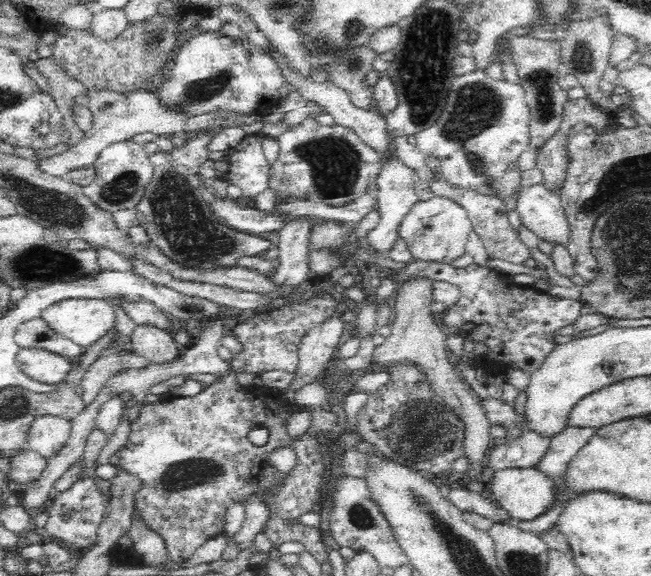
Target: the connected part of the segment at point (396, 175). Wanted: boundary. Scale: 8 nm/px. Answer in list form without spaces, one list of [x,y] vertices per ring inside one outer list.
[[[397,158],[384,162],[380,175],[376,180],[378,225],[368,233],[367,242],[370,250],[378,257],[388,257],[398,242],[398,226],[402,217],[414,206],[419,204],[414,185],[419,185],[412,171],[404,168]]]

